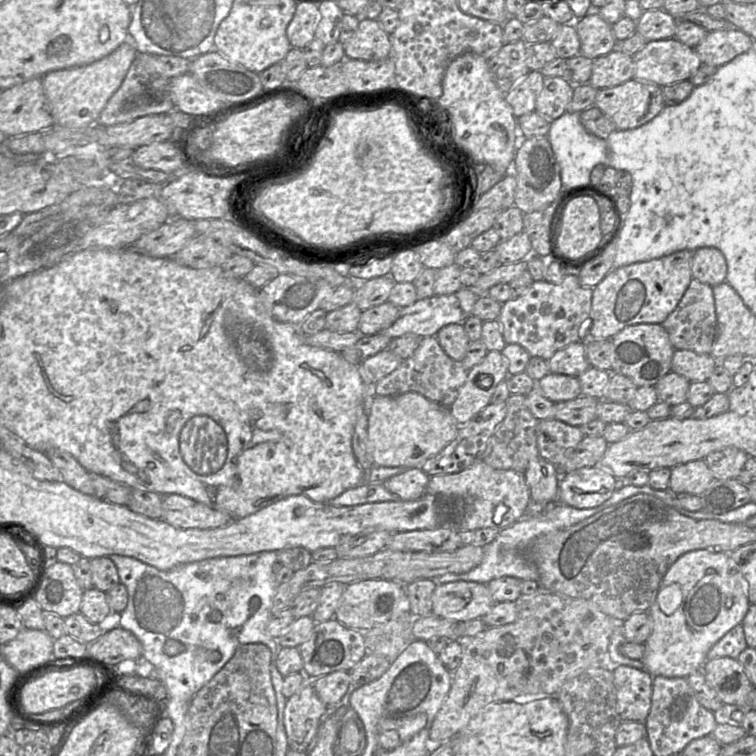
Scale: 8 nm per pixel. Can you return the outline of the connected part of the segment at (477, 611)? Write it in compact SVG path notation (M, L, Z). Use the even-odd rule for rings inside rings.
M455 581L437 584L432 595L432 614L453 622L482 618L496 602L486 584Z

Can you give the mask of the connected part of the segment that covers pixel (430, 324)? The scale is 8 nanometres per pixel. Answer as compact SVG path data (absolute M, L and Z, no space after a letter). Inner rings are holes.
M462 287L451 294L419 298L414 303L400 308L398 318L379 334L384 334L390 339L404 334L416 334L420 337L436 336L442 327L451 323L463 323L466 318L472 315L472 309L480 295L468 287Z

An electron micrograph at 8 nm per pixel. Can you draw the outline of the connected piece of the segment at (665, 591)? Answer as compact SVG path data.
M698 549L681 555L664 575L653 602L648 609L652 631L644 642L645 651L641 661L644 669L653 677L684 677L702 668L707 653L729 630L741 624L750 606L747 581L741 574L730 552Z

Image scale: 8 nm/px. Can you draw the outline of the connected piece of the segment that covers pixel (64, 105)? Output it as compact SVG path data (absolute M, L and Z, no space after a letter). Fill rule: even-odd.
M128 34L128 41L123 42L116 50L100 60L91 64L51 71L45 74L42 77L42 86L54 124L70 129L86 128L96 124L108 100L121 86L137 53L129 42Z

